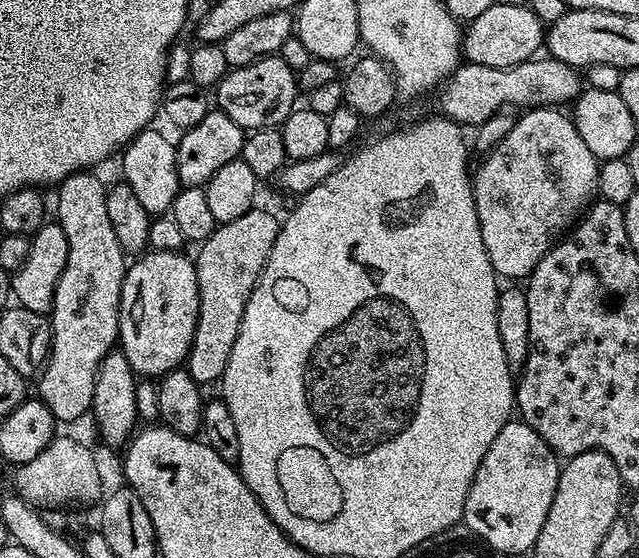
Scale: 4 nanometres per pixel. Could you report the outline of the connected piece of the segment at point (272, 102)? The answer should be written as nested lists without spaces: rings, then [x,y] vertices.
[[[278,56],[262,58],[249,66],[237,66],[228,69],[226,76],[214,87],[213,98],[218,109],[233,120],[244,132],[252,130],[270,130],[282,127],[284,120],[297,109],[295,97],[300,96],[301,89],[296,71],[285,64]]]

